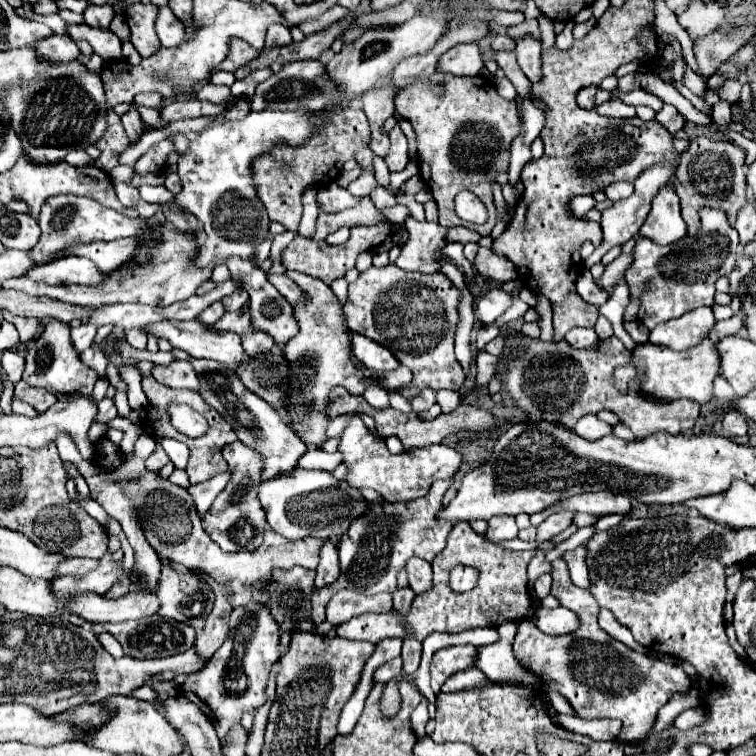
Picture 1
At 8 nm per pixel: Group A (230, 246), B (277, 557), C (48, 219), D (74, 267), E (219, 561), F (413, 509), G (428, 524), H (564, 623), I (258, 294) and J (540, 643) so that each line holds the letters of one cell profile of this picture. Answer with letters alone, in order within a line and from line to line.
A
B E
C
D
F G
H
I
J

